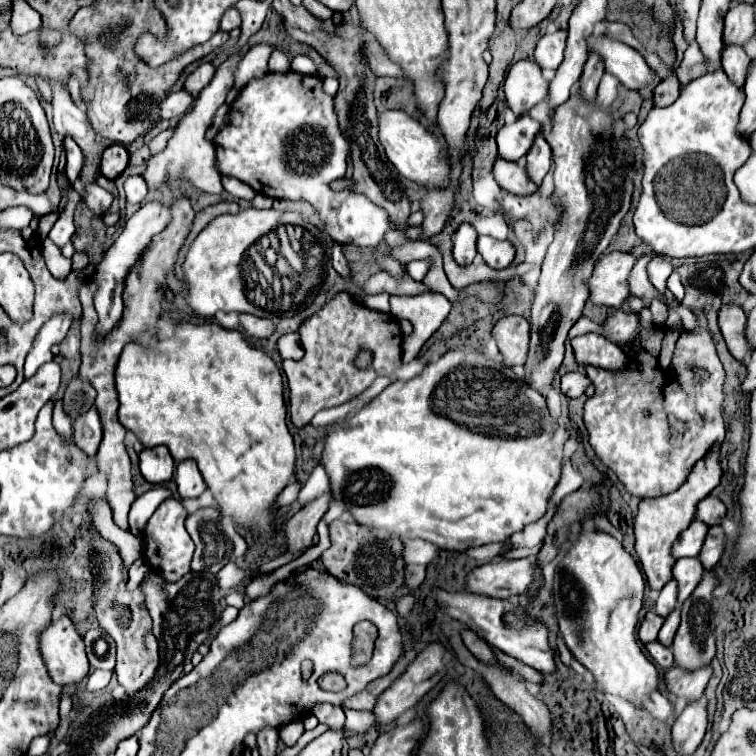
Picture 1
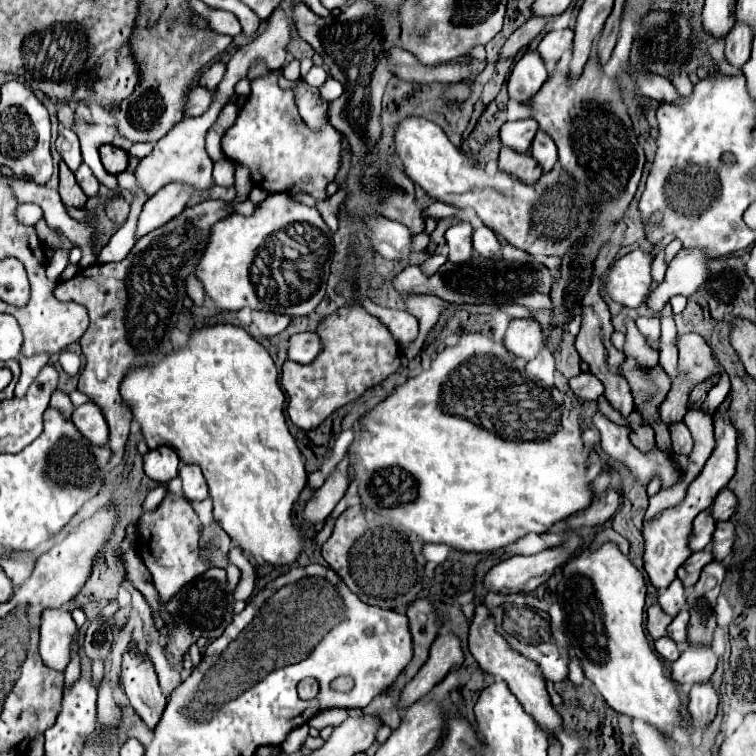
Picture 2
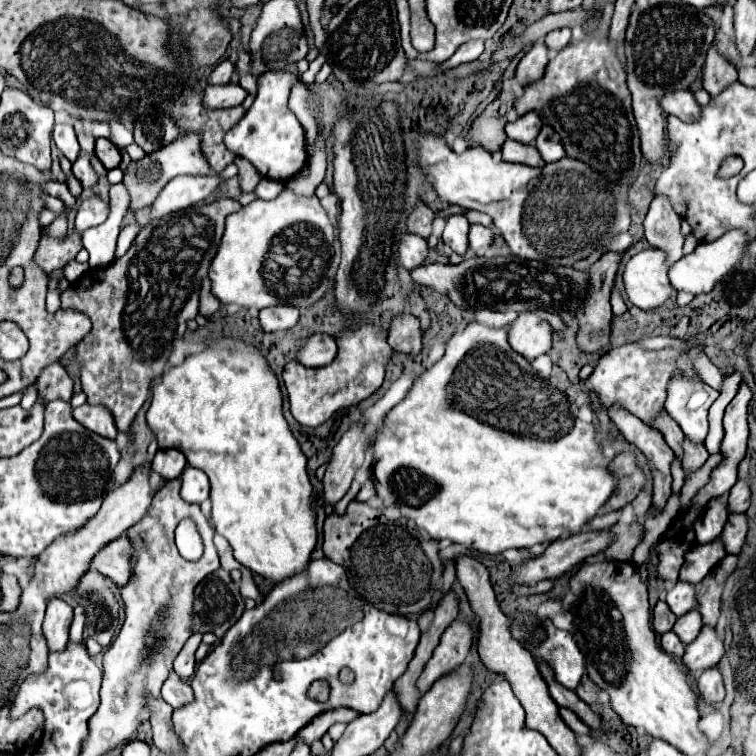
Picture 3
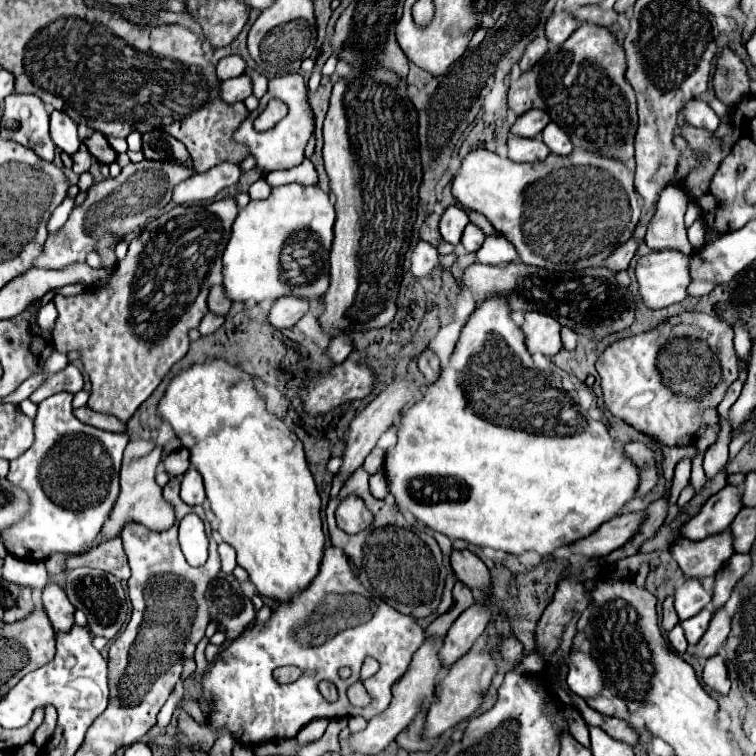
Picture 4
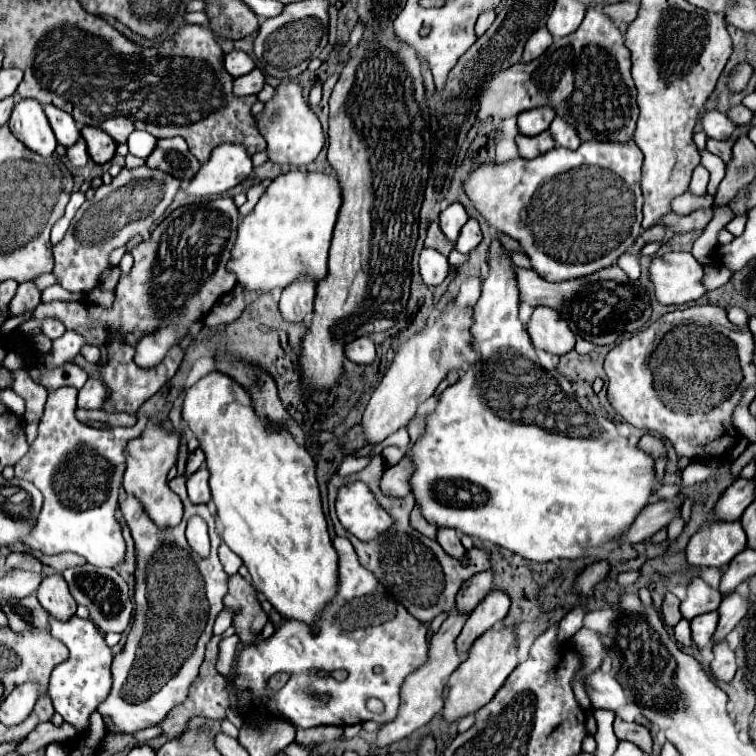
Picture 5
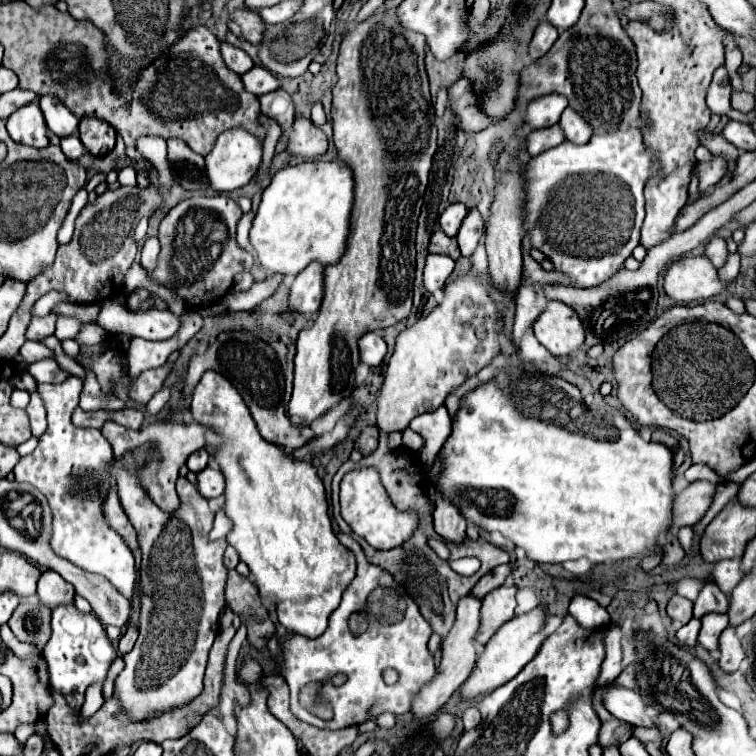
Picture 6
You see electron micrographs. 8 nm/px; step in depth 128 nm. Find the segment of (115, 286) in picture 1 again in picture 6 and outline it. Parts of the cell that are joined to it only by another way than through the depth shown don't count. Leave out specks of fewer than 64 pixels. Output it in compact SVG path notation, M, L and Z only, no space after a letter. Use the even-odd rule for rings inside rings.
M236 128L236 130L228 130L228 132L220 134L212 152L204 158L210 188L216 192L230 192L230 190L242 188L256 174L256 170L260 166L260 156L262 156L262 146L250 132Z

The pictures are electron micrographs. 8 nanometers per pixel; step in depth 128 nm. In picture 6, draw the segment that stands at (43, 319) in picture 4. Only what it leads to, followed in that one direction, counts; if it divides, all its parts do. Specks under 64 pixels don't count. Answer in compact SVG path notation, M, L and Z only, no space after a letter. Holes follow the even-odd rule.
M60 316L58 322L56 322L56 332L54 336L58 340L66 340L66 338L74 338L80 330L82 322L78 318L70 318L70 316Z

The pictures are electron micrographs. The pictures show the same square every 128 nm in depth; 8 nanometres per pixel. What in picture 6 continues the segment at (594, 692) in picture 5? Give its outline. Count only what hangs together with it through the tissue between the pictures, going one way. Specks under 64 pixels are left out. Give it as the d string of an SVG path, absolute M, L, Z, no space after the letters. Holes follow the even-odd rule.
M612 684L604 690L604 696L602 696L602 702L604 702L604 708L616 716L618 720L626 722L626 724L632 724L632 726L654 726L652 720L644 714L646 710L646 704L644 700L640 698L640 694L636 690L628 690L624 686L618 686L618 684Z

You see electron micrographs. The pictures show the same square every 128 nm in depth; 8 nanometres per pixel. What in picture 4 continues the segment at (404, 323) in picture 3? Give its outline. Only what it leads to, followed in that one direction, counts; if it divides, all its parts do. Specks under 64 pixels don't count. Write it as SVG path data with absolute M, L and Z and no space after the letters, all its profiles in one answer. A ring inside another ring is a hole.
M426 348L426 350L418 356L418 368L420 368L422 374L426 376L426 380L432 382L432 380L436 380L438 372L440 372L440 362L438 362L438 358Z

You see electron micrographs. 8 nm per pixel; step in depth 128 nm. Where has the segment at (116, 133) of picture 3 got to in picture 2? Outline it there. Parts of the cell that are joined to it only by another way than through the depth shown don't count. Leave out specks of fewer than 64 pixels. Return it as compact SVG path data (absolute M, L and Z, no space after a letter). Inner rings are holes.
M74 122L72 132L76 132L76 136L80 138L84 164L88 164L101 184L110 189L117 189L118 193L122 193L118 186L116 176L106 172L99 155L100 146L110 144L114 138L118 138L118 136L116 136L116 128L114 128L114 126L104 126L104 124Z

